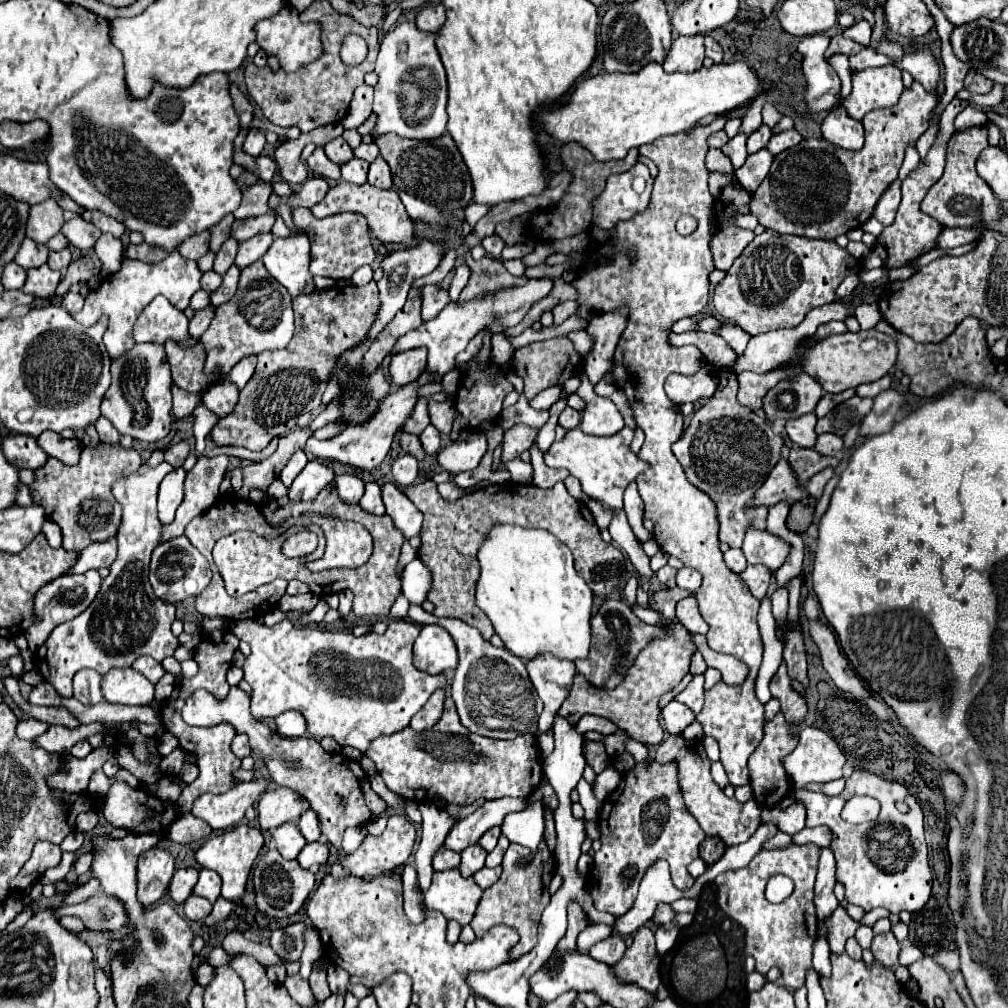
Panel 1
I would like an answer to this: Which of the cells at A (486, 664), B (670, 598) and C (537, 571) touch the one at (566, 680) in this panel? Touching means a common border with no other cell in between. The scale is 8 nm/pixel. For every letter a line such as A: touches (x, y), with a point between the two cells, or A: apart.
A: touches (539, 700)
B: touches (569, 693)
C: touches (551, 654)

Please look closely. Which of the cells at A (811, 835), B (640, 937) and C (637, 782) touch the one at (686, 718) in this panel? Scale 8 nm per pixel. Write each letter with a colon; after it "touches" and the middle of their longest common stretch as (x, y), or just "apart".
A: apart
B: apart
C: apart

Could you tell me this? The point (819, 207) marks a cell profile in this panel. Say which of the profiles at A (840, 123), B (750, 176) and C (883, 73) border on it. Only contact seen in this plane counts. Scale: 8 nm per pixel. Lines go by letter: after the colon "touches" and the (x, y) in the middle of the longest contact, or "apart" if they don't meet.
A: touches (843, 147)
B: touches (766, 174)
C: touches (884, 106)

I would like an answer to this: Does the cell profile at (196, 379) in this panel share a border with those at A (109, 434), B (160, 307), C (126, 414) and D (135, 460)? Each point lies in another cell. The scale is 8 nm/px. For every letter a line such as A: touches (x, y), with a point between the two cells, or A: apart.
A: apart
B: touches (177, 344)
C: touches (168, 365)
D: apart

